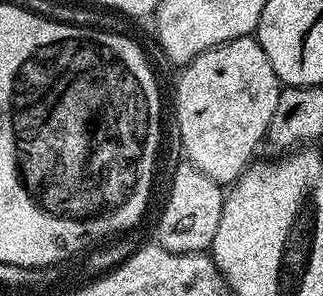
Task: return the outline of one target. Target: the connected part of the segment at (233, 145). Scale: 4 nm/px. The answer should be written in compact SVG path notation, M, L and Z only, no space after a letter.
M246 35L245 37L237 37L228 43L217 45L213 49L209 49L205 53L201 53L196 59L191 60L182 68L183 71L179 75L179 84L175 87L175 123L179 126L179 139L183 142L183 151L186 162L192 163L197 169L201 169L201 173L205 173L205 177L209 177L215 183L220 185L234 184L235 180L247 170L255 150L259 147L259 142L262 144L267 138L267 130L273 121L273 112L277 110L277 101L281 84L277 73L273 73L273 65L269 65L269 57L265 57L265 49L261 49L258 38Z

